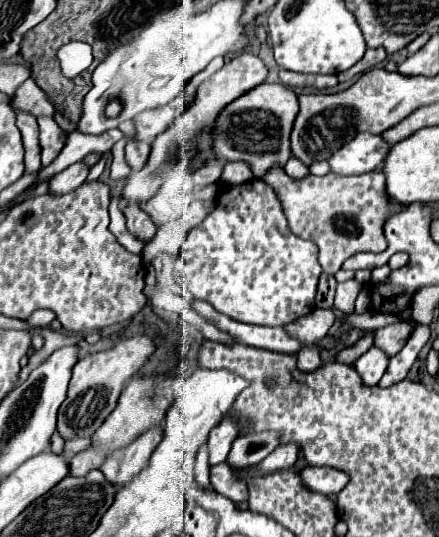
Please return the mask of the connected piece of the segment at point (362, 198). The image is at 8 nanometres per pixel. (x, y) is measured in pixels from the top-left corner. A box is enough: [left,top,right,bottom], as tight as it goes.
[265,167,399,275]

